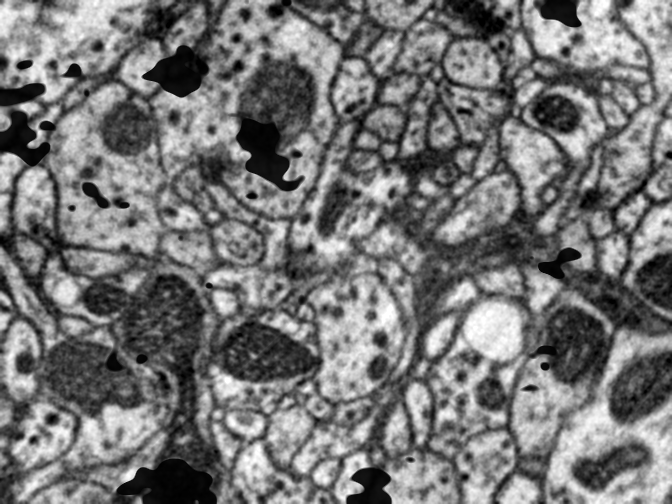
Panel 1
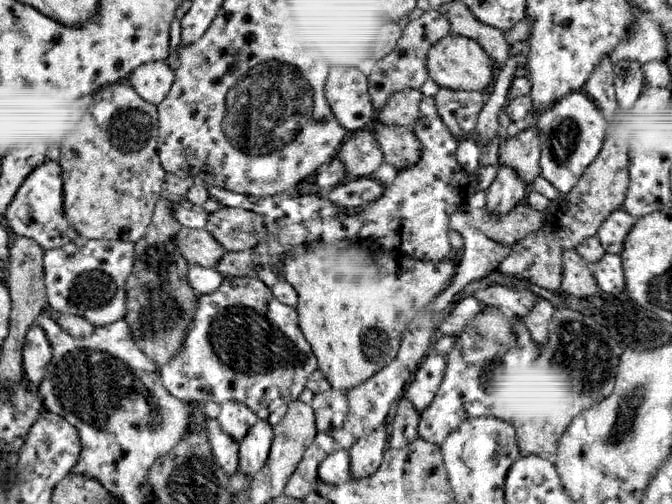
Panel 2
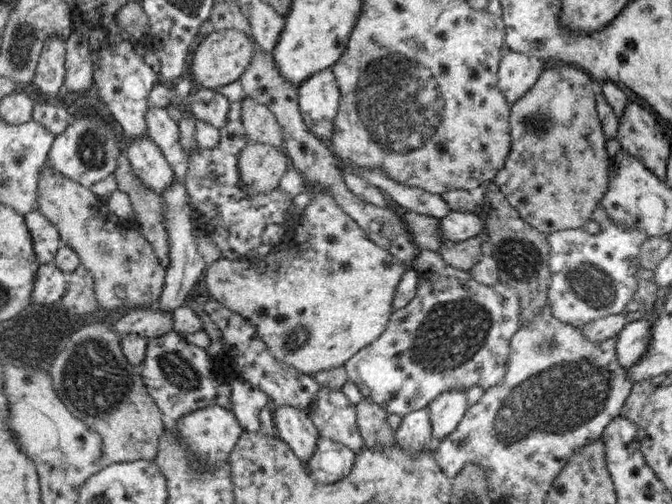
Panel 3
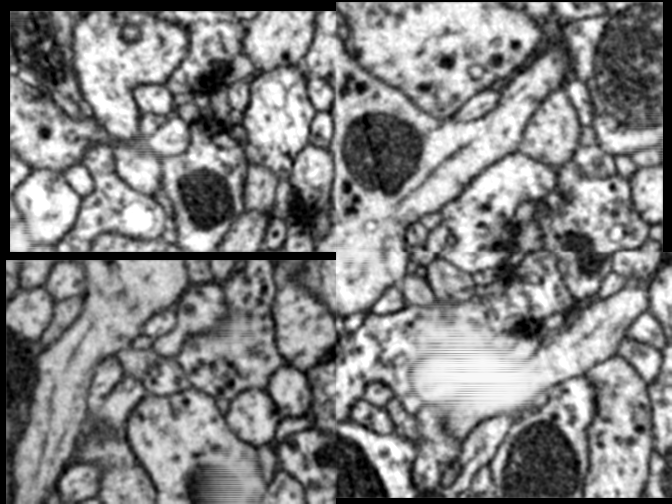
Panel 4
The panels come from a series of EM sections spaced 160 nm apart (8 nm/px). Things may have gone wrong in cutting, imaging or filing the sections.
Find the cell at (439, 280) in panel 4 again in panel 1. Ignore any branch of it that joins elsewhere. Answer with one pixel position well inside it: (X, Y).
(192, 250)

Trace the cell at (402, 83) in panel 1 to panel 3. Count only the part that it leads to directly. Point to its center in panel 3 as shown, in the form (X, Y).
(260, 124)

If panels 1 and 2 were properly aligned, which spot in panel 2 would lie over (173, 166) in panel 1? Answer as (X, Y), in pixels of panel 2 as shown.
(167, 156)

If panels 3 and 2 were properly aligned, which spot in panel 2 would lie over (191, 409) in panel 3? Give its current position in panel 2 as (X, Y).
(481, 412)

